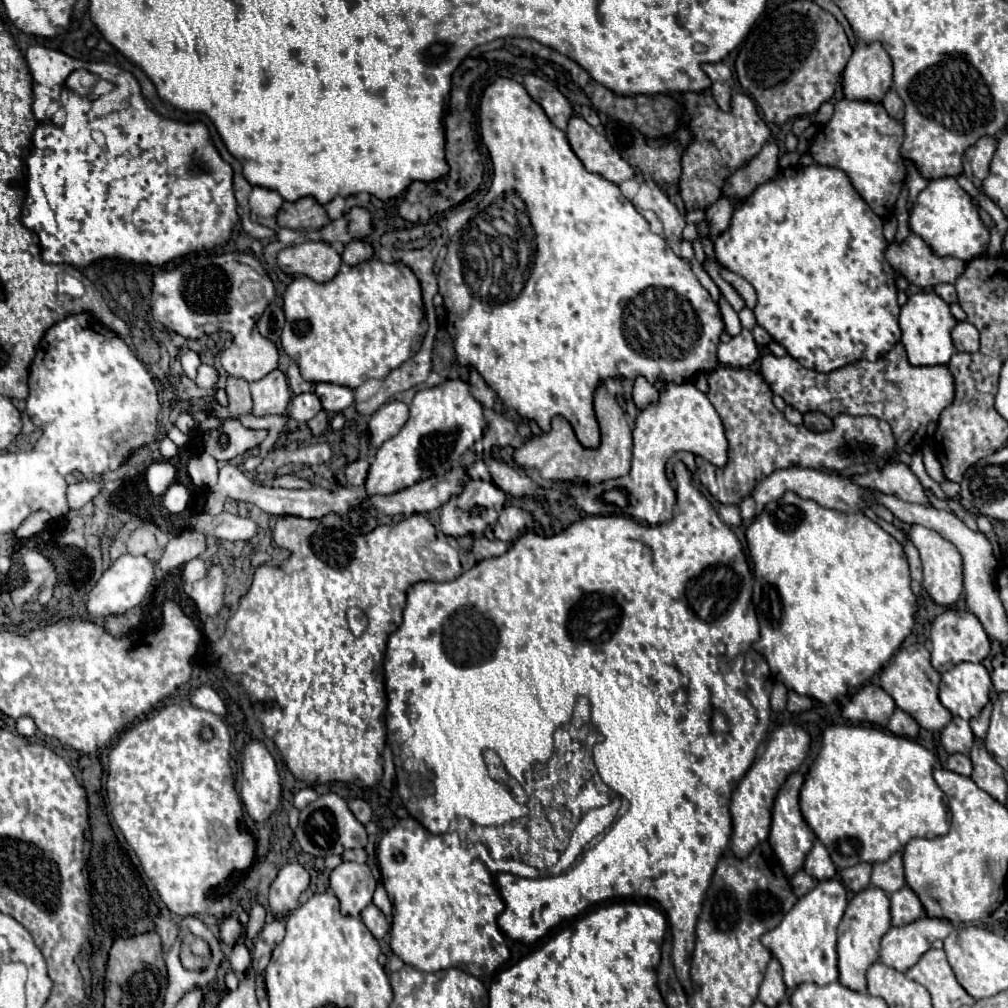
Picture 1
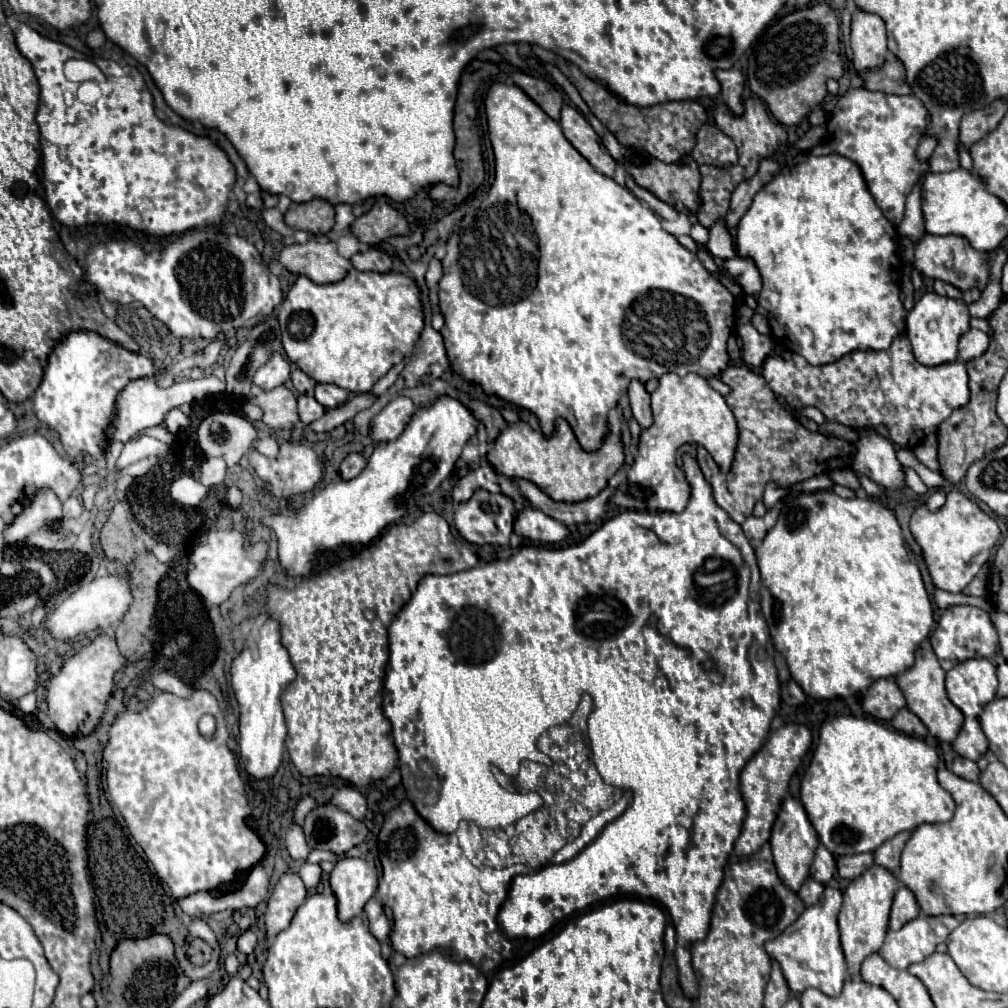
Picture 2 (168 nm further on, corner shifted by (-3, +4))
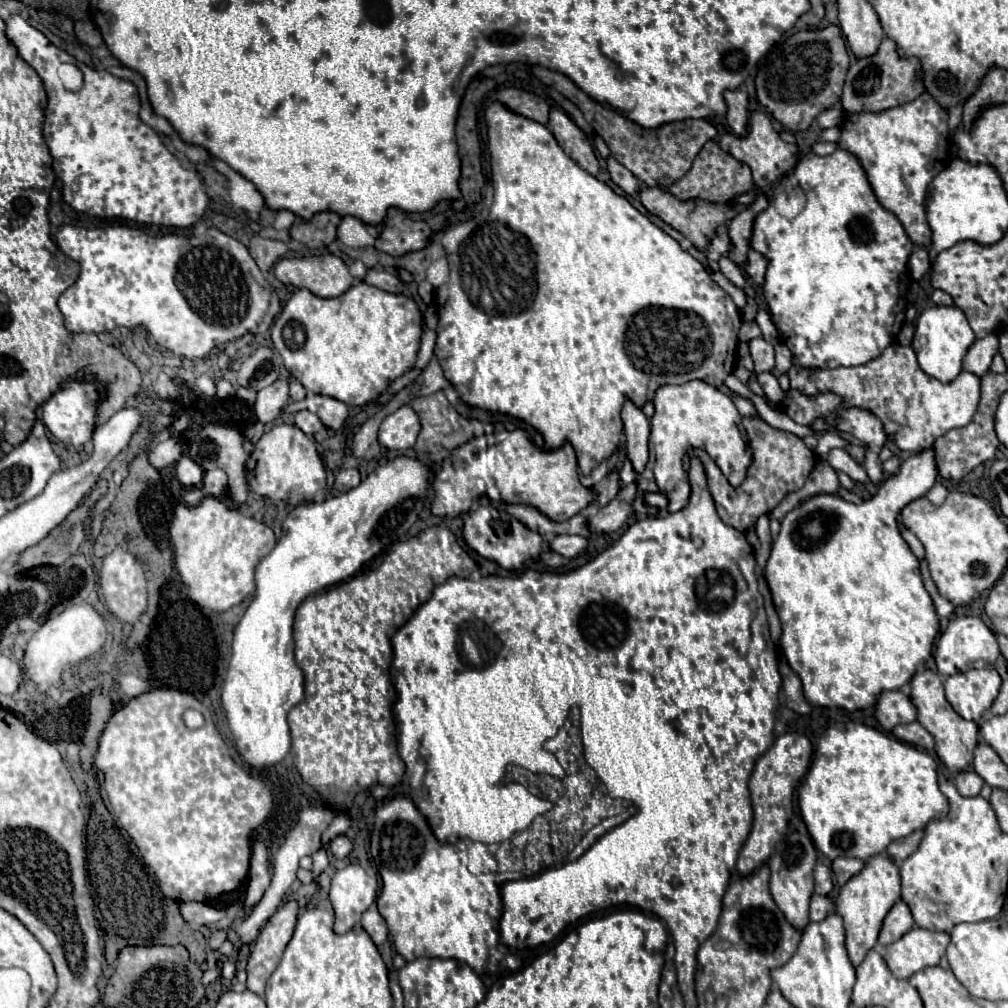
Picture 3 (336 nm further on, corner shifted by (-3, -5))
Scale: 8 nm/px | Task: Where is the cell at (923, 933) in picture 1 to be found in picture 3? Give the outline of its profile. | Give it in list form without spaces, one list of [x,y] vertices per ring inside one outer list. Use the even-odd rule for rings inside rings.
[[[912,928],[900,940],[886,946],[884,958],[896,978],[910,978],[928,966],[938,966],[946,952],[950,936],[924,928]]]

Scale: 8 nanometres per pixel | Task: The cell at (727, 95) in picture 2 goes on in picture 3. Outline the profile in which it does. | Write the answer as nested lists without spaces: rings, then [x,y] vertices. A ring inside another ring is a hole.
[[[728,90],[724,94],[728,104],[728,126],[736,136],[746,136],[748,132],[748,98],[742,90]]]

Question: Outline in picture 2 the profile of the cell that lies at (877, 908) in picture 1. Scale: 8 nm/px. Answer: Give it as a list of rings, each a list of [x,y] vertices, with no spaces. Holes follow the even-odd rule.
[[[872,865],[872,869],[856,877],[844,891],[844,903],[838,915],[838,927],[840,927],[842,945],[844,945],[844,957],[848,963],[848,973],[852,977],[860,975],[860,965],[868,955],[880,951],[880,945],[888,931],[890,905],[896,889],[898,889],[896,877],[886,869],[880,869],[880,865]]]

